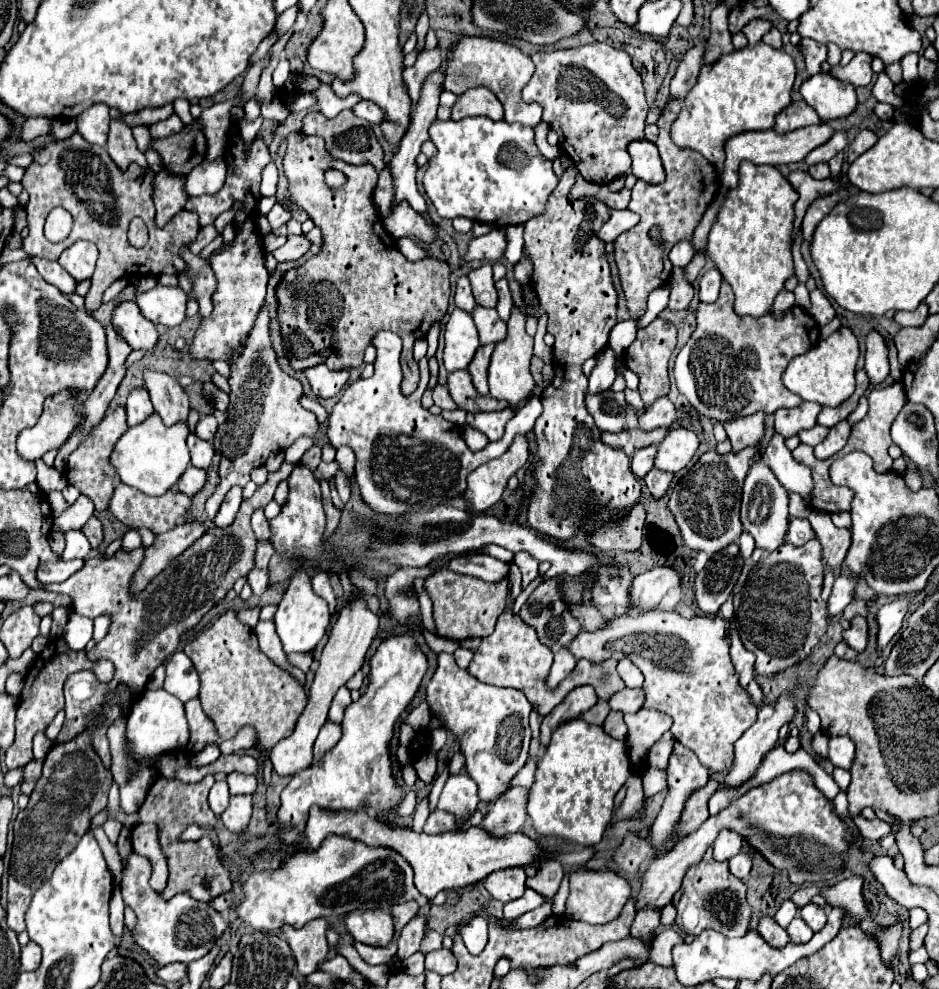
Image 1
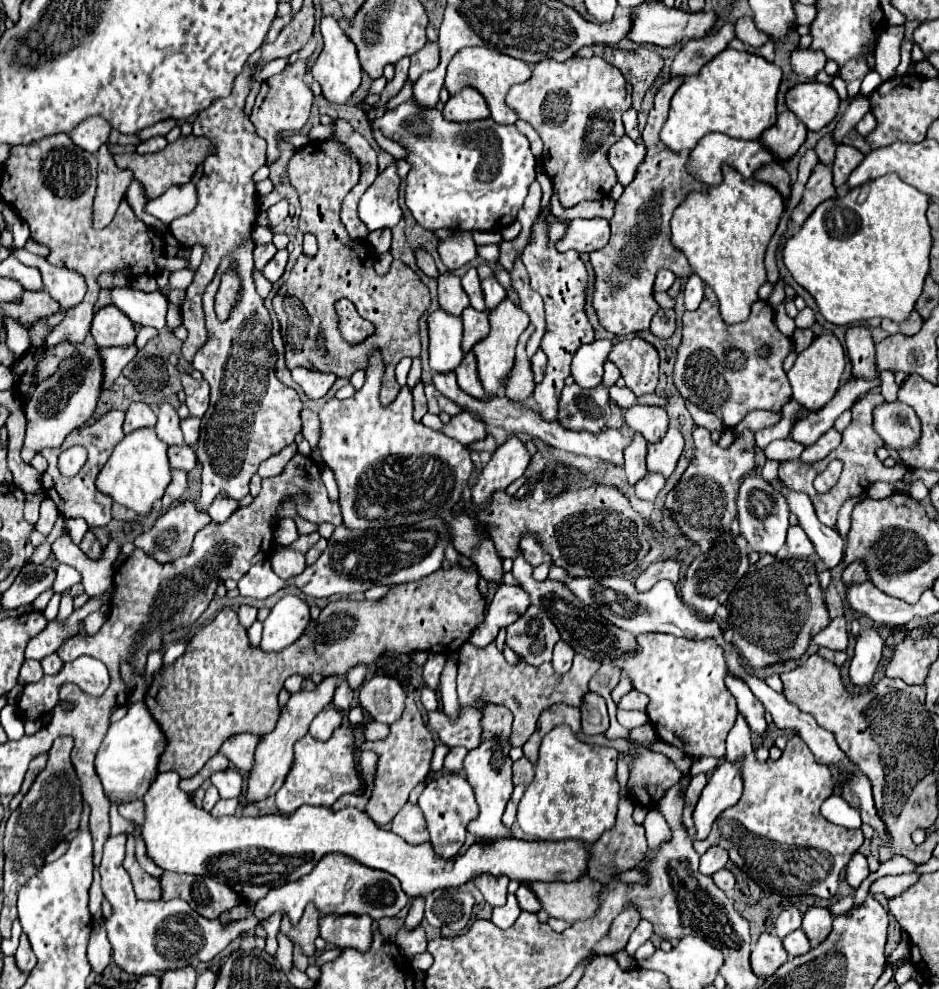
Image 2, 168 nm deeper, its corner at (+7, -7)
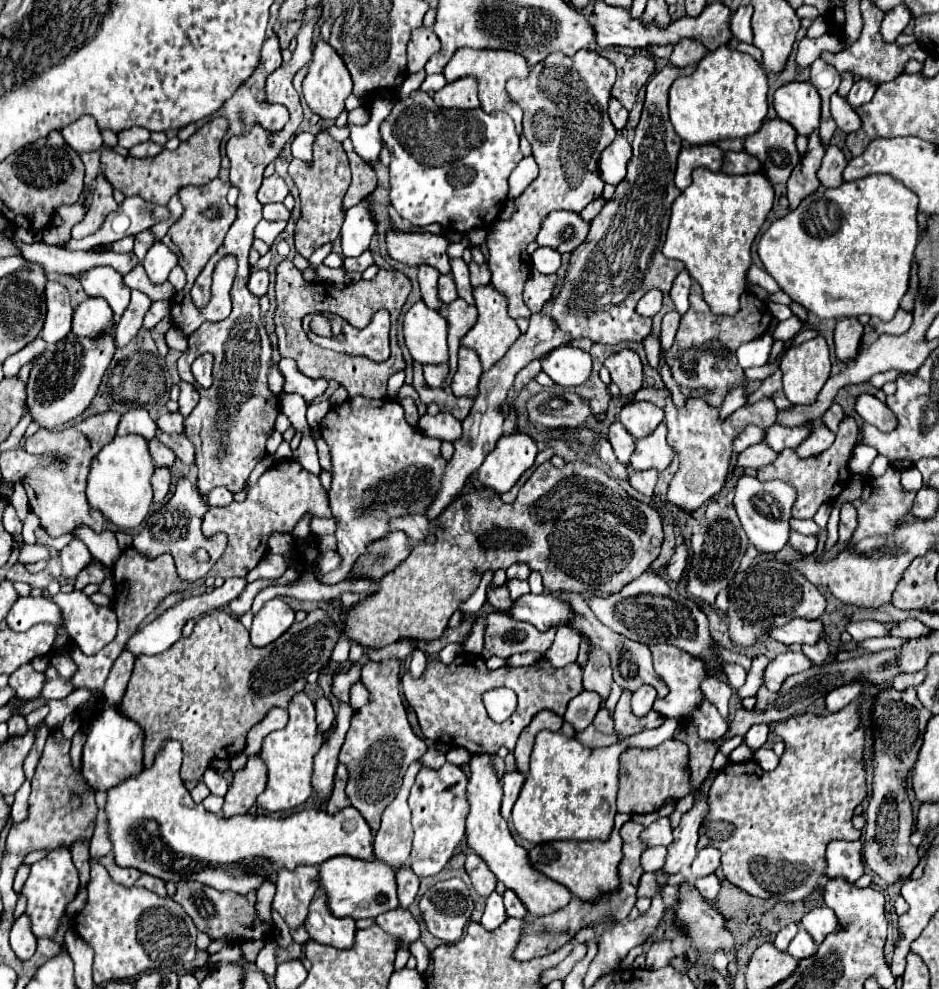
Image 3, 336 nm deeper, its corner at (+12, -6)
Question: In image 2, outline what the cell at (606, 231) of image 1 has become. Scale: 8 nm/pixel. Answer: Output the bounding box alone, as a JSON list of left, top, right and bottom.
[557,217,609,253]

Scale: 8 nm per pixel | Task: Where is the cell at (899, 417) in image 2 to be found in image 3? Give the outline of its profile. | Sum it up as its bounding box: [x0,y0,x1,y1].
[854,394,896,432]

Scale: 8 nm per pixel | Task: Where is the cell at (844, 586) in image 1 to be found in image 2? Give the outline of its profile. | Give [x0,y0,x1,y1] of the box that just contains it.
[841,563,867,583]

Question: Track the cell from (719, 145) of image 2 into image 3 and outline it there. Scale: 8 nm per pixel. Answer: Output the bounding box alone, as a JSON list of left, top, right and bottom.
[676,146,722,190]

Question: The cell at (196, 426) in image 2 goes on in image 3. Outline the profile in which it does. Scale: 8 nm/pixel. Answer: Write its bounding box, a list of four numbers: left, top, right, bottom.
[156,412,184,434]

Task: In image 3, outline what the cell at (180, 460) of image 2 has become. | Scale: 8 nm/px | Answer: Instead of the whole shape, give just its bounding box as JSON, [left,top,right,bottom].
[150,438,176,466]

